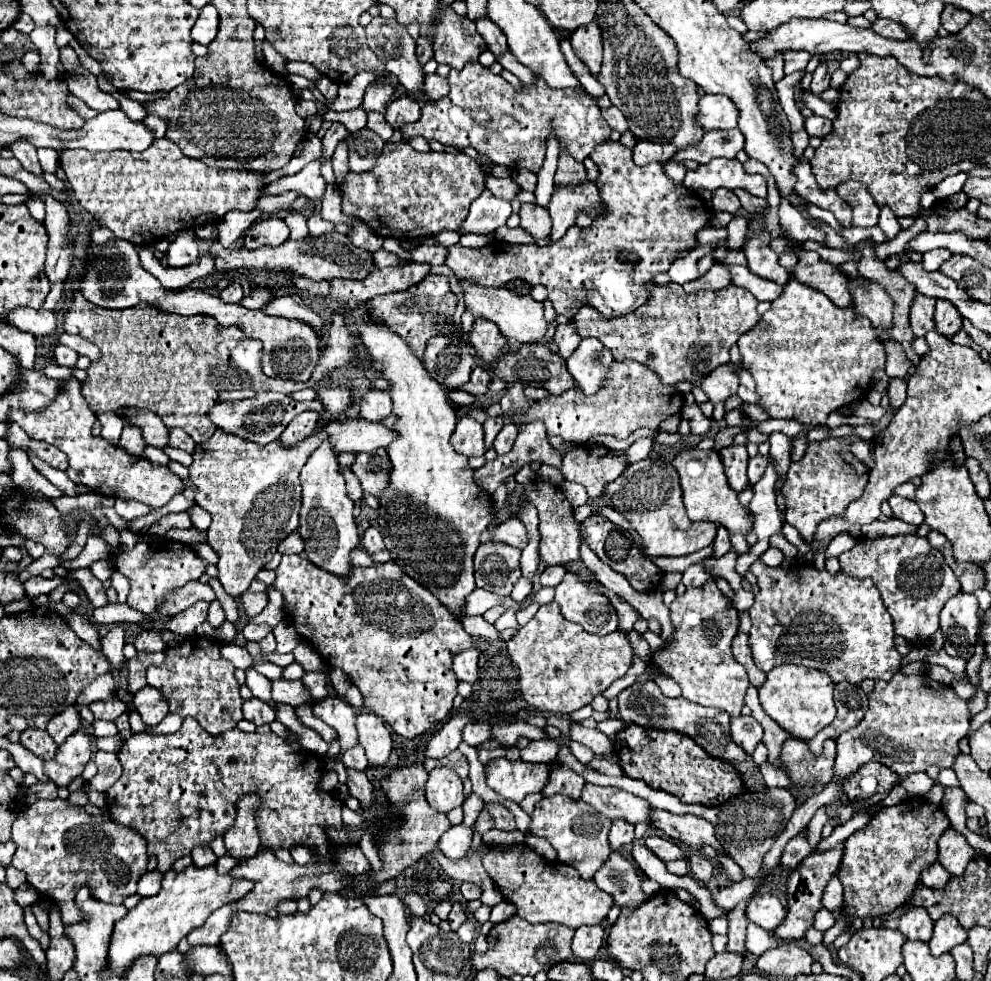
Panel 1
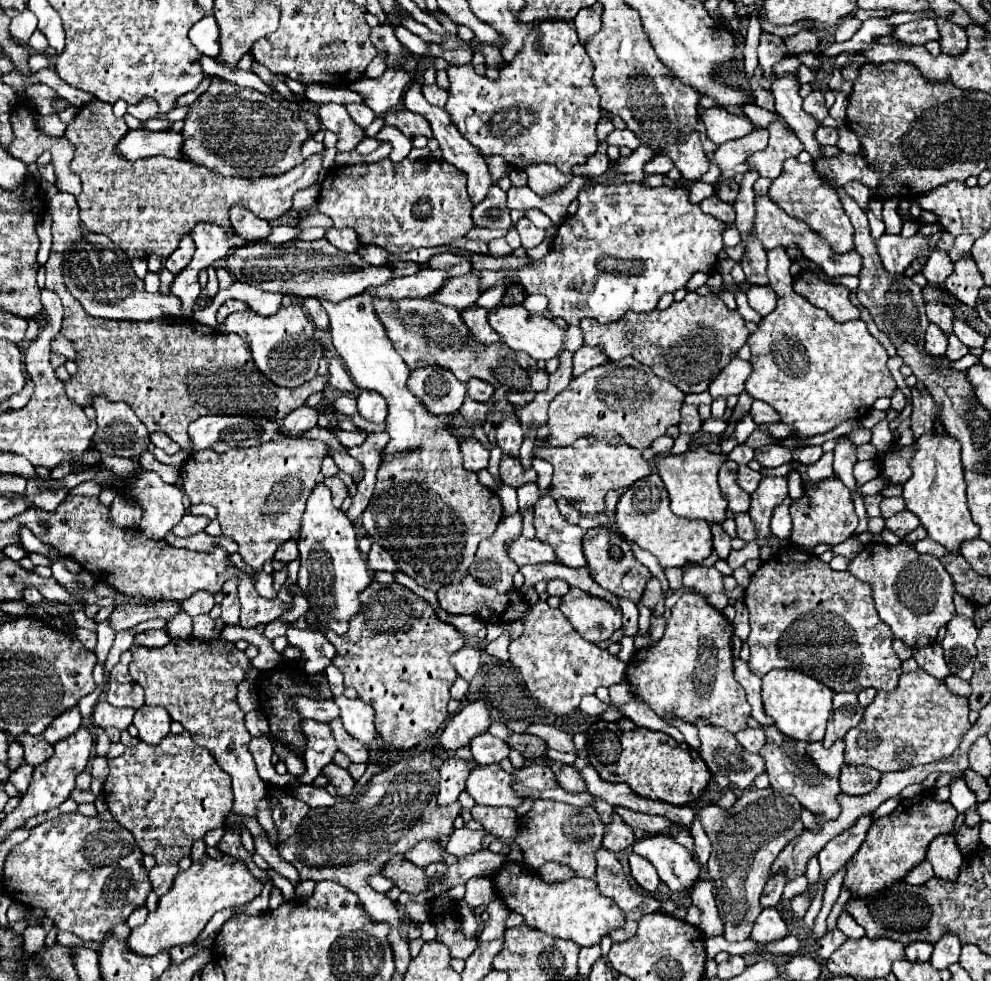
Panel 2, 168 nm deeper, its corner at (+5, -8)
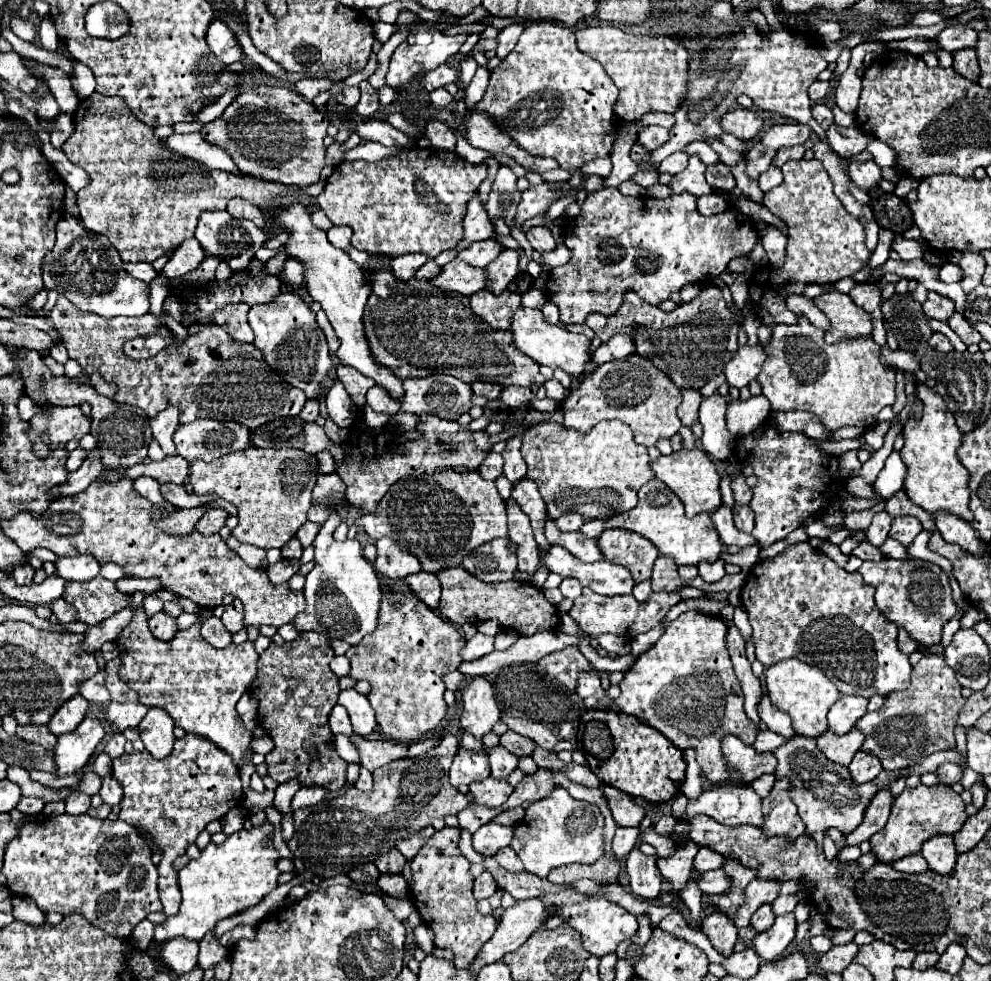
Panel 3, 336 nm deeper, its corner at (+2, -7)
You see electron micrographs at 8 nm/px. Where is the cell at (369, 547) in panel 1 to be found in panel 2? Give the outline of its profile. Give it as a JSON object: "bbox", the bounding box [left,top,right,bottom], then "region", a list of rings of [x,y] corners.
{"bbox":[367,544,399,572],"region":[[[373,544],[371,550],[369,550],[369,556],[367,556],[367,566],[371,570],[385,570],[385,572],[395,572],[399,570],[397,564],[393,562],[393,558],[379,546],[379,544]]]}

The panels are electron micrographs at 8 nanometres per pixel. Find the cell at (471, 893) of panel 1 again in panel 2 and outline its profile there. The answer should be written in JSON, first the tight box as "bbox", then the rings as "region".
{"bbox":[465,876,493,908],"region":[[[475,876],[465,884],[465,902],[479,908],[493,900],[493,882],[485,876]]]}

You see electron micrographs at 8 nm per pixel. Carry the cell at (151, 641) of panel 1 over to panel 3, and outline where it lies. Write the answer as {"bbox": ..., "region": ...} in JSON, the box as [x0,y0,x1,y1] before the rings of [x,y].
{"bbox":[150,611,178,641],"region":[[[160,611],[160,613],[156,613],[156,615],[150,617],[150,631],[152,631],[154,637],[158,637],[162,641],[170,641],[174,637],[174,633],[178,631],[176,619],[170,617],[168,613]]]}

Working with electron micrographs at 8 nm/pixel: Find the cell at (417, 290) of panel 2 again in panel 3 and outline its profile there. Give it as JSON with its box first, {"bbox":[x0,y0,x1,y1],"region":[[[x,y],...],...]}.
{"bbox":[432,259,488,295],"region":[[[454,259],[442,267],[442,273],[432,279],[432,285],[446,291],[472,295],[472,293],[482,291],[486,287],[486,281],[488,279],[486,279],[484,269],[478,269],[460,259]]]}

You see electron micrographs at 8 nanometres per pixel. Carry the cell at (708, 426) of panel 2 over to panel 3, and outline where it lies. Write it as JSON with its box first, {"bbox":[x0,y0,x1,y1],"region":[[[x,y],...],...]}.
{"bbox":[726,395,770,437],"region":[[[764,395],[750,397],[748,401],[730,401],[726,409],[726,425],[728,431],[736,437],[744,437],[758,429],[770,413],[768,399]]]}

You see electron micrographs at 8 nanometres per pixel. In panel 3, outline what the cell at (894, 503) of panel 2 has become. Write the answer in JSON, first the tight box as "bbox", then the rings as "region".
{"bbox":[864,511,892,547],"region":[[[886,511],[876,513],[876,515],[874,515],[874,519],[872,519],[872,525],[870,525],[868,529],[864,529],[866,541],[868,541],[868,543],[872,543],[874,547],[880,547],[880,545],[888,539],[890,523],[892,523],[892,517],[890,517]]]}

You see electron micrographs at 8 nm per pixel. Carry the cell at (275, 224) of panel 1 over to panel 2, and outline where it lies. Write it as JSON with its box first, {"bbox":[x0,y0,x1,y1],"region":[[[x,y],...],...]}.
{"bbox":[231,206,271,242],"region":[[[239,206],[231,208],[231,224],[233,230],[241,234],[241,238],[245,238],[247,242],[261,242],[271,234],[269,222],[257,218],[255,214],[249,214],[249,210]]]}

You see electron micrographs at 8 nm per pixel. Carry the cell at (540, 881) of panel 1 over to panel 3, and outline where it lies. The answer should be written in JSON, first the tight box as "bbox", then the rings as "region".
{"bbox":[540,889,638,957],"region":[[[568,889],[562,893],[554,893],[554,895],[542,895],[540,899],[560,907],[558,915],[564,917],[564,921],[568,925],[572,925],[582,935],[584,949],[596,957],[604,957],[604,955],[616,951],[618,943],[628,941],[638,931],[636,917],[632,913],[628,913],[624,907],[620,907],[620,905],[616,905],[604,897],[584,897],[582,893]]]}

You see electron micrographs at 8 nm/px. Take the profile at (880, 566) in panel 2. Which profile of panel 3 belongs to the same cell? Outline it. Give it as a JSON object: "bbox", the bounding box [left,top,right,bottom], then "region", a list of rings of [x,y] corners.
{"bbox":[860,559,956,647],"region":[[[884,559],[878,563],[864,561],[860,575],[866,585],[872,585],[876,589],[876,605],[888,621],[904,627],[922,645],[930,647],[940,643],[942,627],[956,615],[956,603],[952,599],[948,575],[938,565],[928,561],[904,563],[896,559]]]}

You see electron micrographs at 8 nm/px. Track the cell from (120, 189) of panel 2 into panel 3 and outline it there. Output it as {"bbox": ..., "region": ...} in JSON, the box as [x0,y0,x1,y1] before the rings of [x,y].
{"bbox":[62,93,296,263],"region":[[[94,93],[80,101],[74,125],[76,131],[62,145],[62,151],[92,177],[92,183],[76,199],[80,221],[88,231],[106,235],[122,261],[152,263],[160,255],[172,255],[182,241],[194,237],[202,211],[222,211],[232,197],[248,199],[258,207],[276,207],[296,195],[296,187],[208,169],[188,157],[162,149],[154,129],[136,119],[122,97]]]}

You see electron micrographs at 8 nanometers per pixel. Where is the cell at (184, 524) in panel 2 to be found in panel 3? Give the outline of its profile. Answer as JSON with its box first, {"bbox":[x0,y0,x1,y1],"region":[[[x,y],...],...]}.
{"bbox":[196,509,228,535],"region":[[[210,509],[210,511],[196,523],[196,529],[198,529],[202,535],[214,535],[214,533],[218,533],[218,531],[224,527],[226,517],[228,517],[228,511],[224,511],[224,509]]]}

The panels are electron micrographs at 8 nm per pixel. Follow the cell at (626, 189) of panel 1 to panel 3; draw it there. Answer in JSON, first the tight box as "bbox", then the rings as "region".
{"bbox":[546,189,758,325],"region":[[[600,189],[590,193],[582,203],[582,213],[572,219],[572,227],[564,243],[572,251],[572,259],[564,267],[554,269],[554,277],[546,281],[548,299],[560,307],[560,319],[566,325],[584,323],[588,313],[614,315],[628,291],[634,291],[642,301],[658,305],[668,299],[670,293],[680,291],[688,283],[708,283],[726,271],[734,257],[746,257],[758,243],[758,233],[752,227],[754,221],[730,205],[724,213],[704,217],[696,209],[696,197],[682,193],[668,199],[654,197],[626,197],[618,189]]]}

